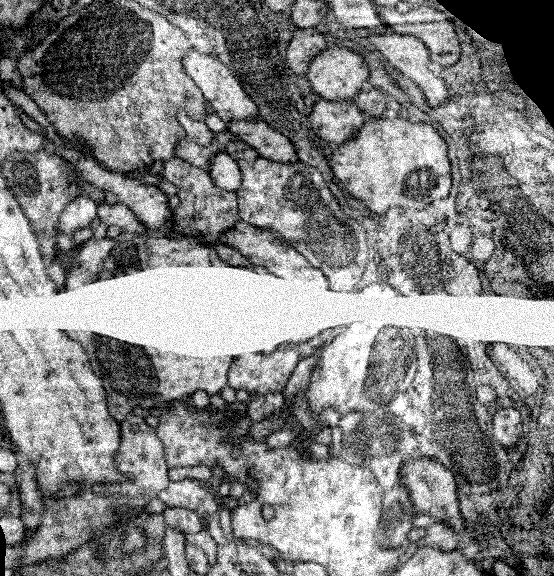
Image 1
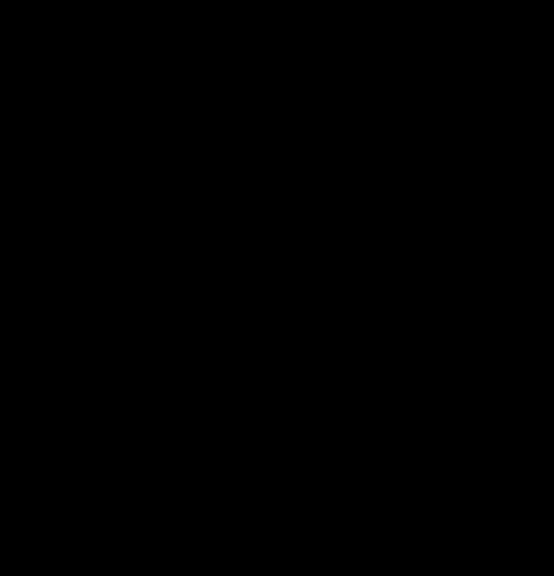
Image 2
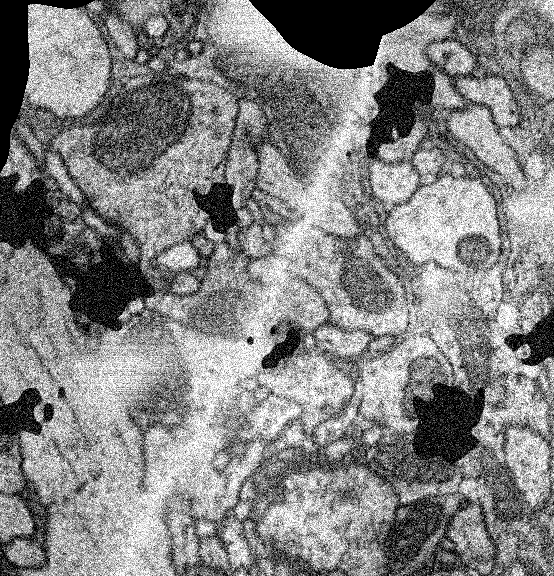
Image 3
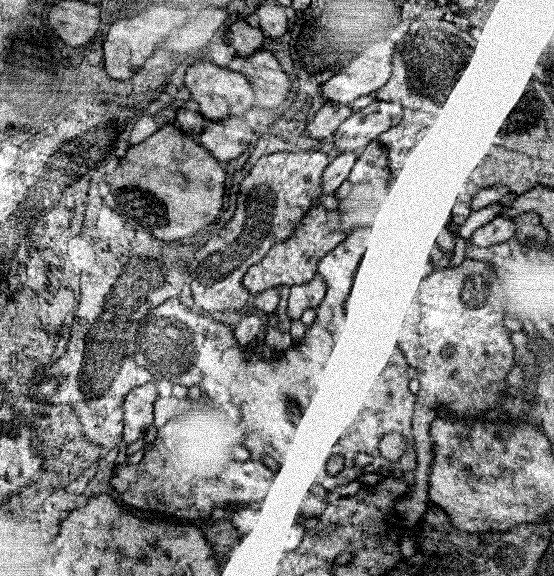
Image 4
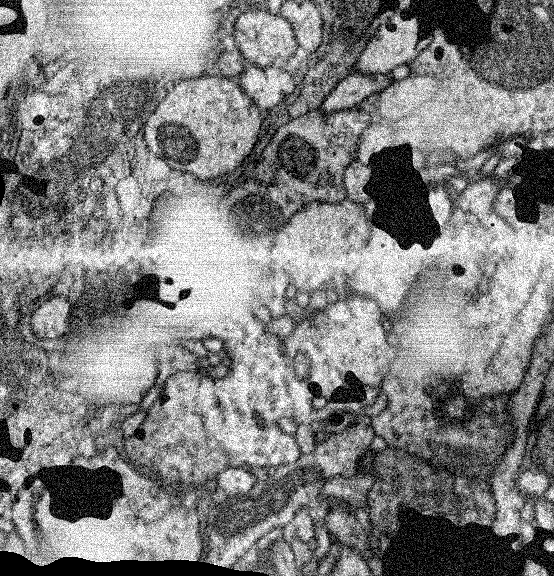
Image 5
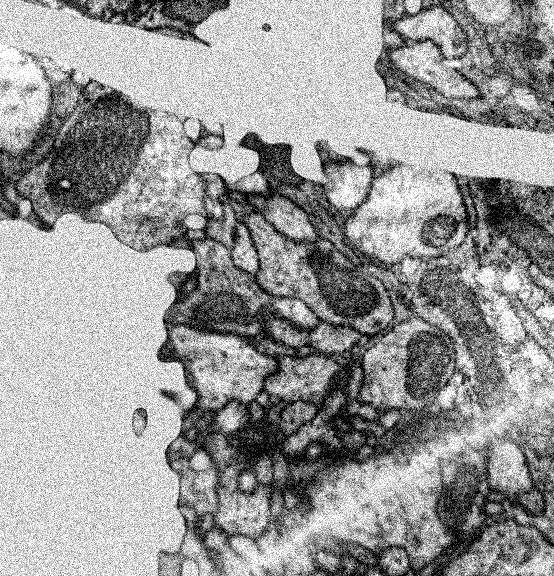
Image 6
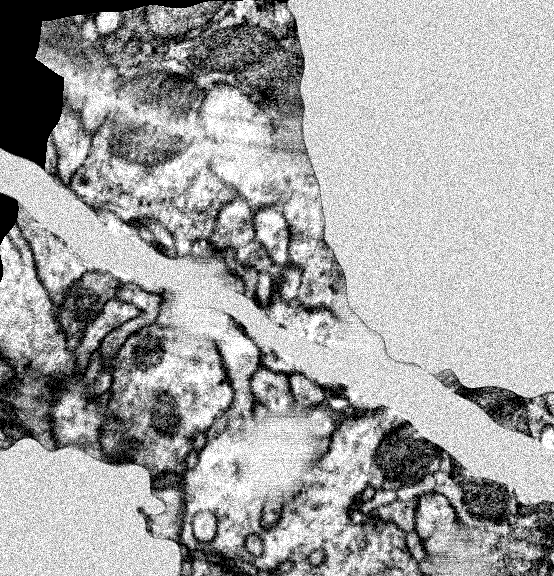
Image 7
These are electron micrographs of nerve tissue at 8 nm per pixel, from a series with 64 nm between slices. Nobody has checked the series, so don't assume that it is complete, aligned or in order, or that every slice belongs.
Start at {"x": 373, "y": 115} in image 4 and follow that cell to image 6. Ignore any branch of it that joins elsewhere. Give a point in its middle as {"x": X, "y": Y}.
{"x": 214, "y": 207}

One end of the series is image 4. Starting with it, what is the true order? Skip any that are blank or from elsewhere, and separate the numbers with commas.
4, 7, 5, 1, 6, 3

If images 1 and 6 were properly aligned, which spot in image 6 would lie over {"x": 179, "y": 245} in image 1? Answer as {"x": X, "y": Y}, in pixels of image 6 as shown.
{"x": 205, "y": 333}

